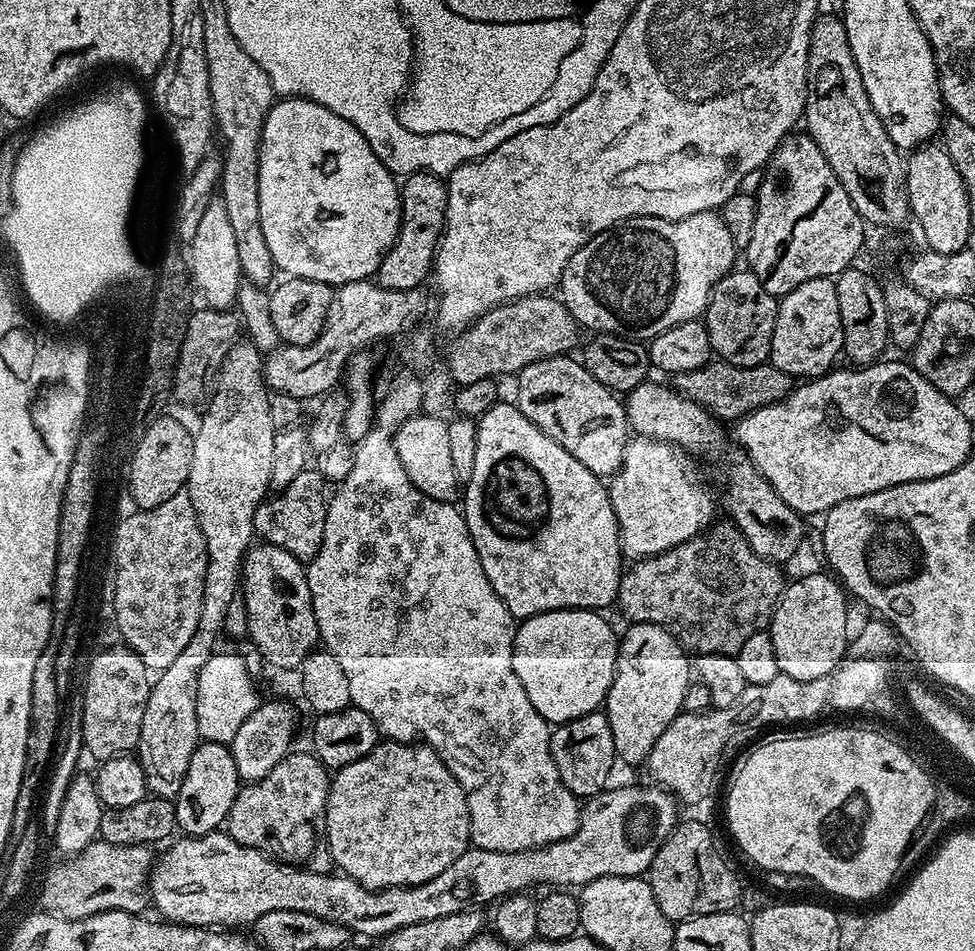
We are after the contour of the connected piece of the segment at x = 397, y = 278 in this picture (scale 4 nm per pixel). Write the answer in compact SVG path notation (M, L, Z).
M415 172L413 176L403 177L400 184L400 229L392 249L385 254L378 266L374 280L381 288L390 290L410 290L419 288L429 279L432 270L432 261L436 258L436 245L440 242L440 235L444 233L444 219L446 218L446 202L448 189L445 181L429 172Z

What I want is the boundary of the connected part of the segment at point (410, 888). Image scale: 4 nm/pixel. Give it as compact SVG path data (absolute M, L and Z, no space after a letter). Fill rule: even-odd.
M628 784L625 788L615 788L615 786L609 787L603 792L599 792L597 796L591 797L583 805L580 813L580 826L578 830L570 838L565 840L559 840L553 844L548 845L547 848L531 848L525 852L499 852L498 850L482 850L481 848L469 847L458 858L454 858L454 862L450 862L450 866L446 866L446 870L442 870L442 874L438 874L434 878L430 878L430 882L422 882L421 884L405 884L402 888L392 888L392 894L388 894L386 898L386 908L390 908L388 912L392 912L392 920L388 920L388 928L392 932L402 930L402 922L404 922L404 928L406 926L414 926L418 922L430 922L431 920L437 920L438 918L446 918L446 914L458 914L459 912L467 912L469 908L480 908L485 906L484 904L491 905L493 902L499 902L504 899L505 896L511 896L513 894L523 893L525 890L532 890L535 884L548 884L544 886L572 886L568 884L576 884L575 886L583 886L594 882L598 878L606 878L607 876L638 876L643 877L647 873L648 868L654 862L654 858L658 854L658 850L663 844L668 841L669 836L675 830L678 817L676 817L676 808L678 809L678 801L675 796L670 792L664 791L659 786L647 786L643 788L640 784Z

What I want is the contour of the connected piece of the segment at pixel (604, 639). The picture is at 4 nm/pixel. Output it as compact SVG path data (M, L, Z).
M563 608L557 612L543 612L529 616L516 629L512 657L514 674L526 690L526 698L534 705L534 710L542 714L549 725L565 724L574 718L597 711L608 698L608 691L614 682L616 659L620 653L618 632L608 625L607 615L591 608Z

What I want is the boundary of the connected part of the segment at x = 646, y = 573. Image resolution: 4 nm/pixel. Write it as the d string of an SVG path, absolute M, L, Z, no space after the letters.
M716 522L700 535L682 542L678 546L674 546L670 550L666 550L657 556L648 556L645 560L635 561L631 565L632 569L625 571L620 577L620 589L616 595L616 604L622 615L632 624L657 624L666 629L667 632L674 637L680 647L692 654L705 656L706 654L726 654L727 656L735 656L736 651L742 646L742 642L746 642L746 638L750 638L750 634L765 631L771 625L772 614L776 611L776 603L779 602L781 594L784 593L786 587L786 579L780 571L781 565L772 563L771 560L764 560L758 554L754 554L754 550L746 542L746 538L736 529L736 525L731 522Z

